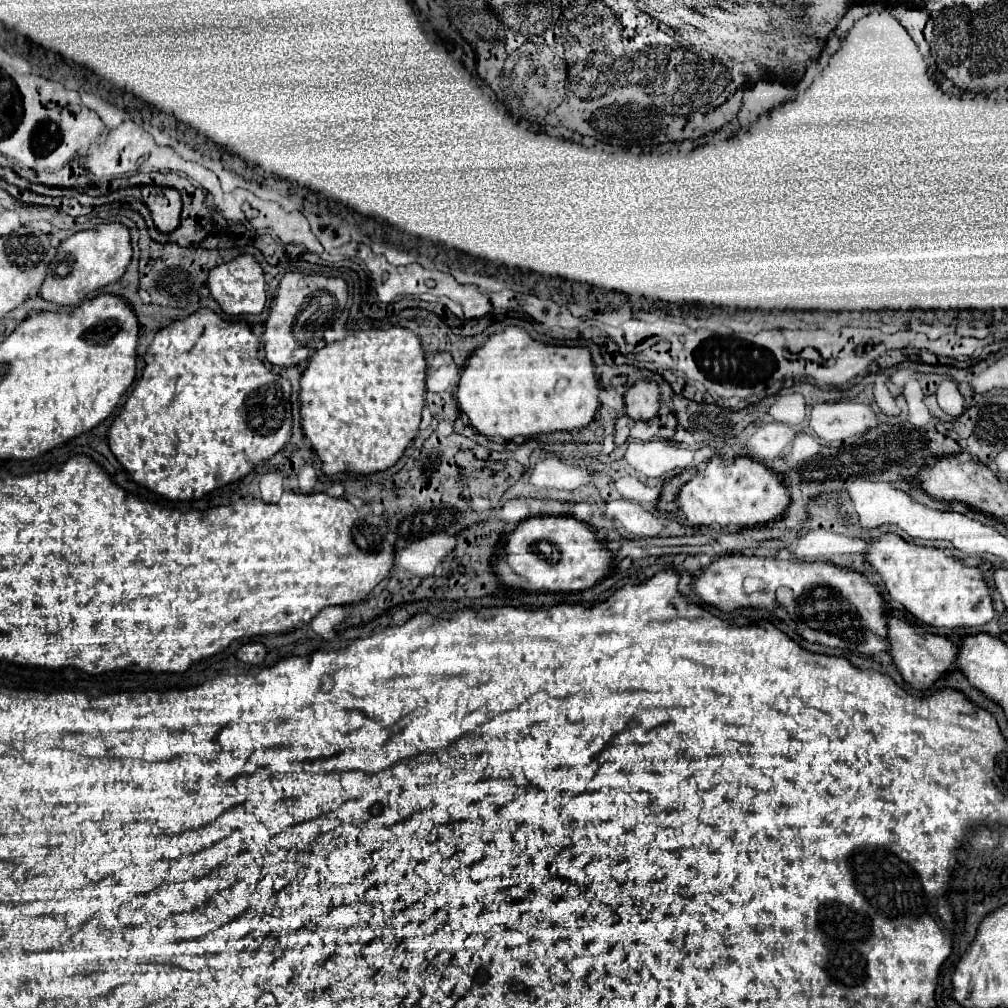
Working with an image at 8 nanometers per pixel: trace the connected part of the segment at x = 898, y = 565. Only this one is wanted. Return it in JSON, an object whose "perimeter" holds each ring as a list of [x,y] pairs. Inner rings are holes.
{"perimeter":[[[884,533],[878,541],[868,541],[866,559],[884,579],[890,597],[894,601],[902,603],[916,619],[920,619],[926,625],[948,627],[948,629],[980,627],[996,617],[996,611],[992,607],[992,593],[984,579],[984,573],[978,567],[968,567],[968,565],[960,563],[956,557],[950,555],[950,551],[942,551],[942,549],[934,549],[934,547],[918,547],[918,545],[906,543],[898,535]]]}

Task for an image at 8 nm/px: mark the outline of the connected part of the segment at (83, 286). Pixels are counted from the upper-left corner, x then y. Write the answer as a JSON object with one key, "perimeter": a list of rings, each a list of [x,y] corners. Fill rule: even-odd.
{"perimeter":[[[108,223],[108,225],[98,225],[94,229],[78,231],[76,235],[60,243],[46,271],[46,279],[40,287],[40,297],[64,307],[76,305],[90,291],[96,291],[100,287],[118,281],[124,275],[130,257],[132,257],[132,245],[130,245],[130,231],[126,225]]]}

